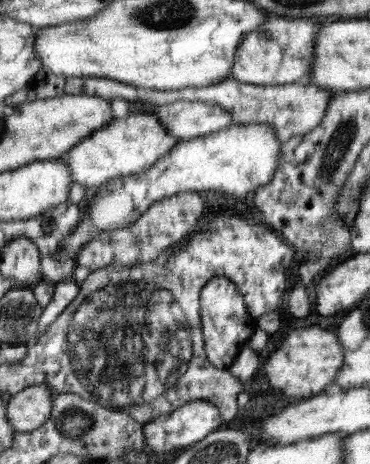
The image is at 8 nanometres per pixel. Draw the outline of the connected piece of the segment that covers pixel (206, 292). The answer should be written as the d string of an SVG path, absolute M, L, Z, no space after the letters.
M225 276L214 277L201 288L199 304L199 312L203 319L204 348L208 360L217 369L229 369L235 356L241 351L242 346L247 345L258 327L257 319L249 313L233 281L225 279Z

